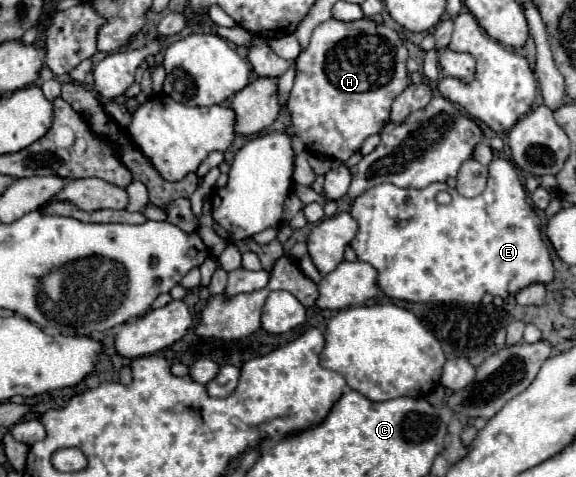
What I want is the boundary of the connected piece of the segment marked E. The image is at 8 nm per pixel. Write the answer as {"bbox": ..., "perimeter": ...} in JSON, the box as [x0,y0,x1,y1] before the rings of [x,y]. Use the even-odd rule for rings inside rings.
{"bbox":[350,158,554,304],"perimeter":[[[494,158],[488,170],[488,186],[476,198],[464,198],[446,184],[430,184],[422,190],[378,184],[352,202],[350,214],[358,222],[358,234],[350,246],[360,262],[376,268],[378,286],[384,296],[410,302],[478,304],[484,294],[500,296],[506,300],[528,284],[548,284],[554,280],[554,264],[548,246],[542,240],[540,218],[528,202],[514,164],[504,158]],[[440,190],[448,190],[452,194],[450,204],[442,206],[434,200],[436,192]],[[400,220],[406,220],[408,224],[400,226]]]}

